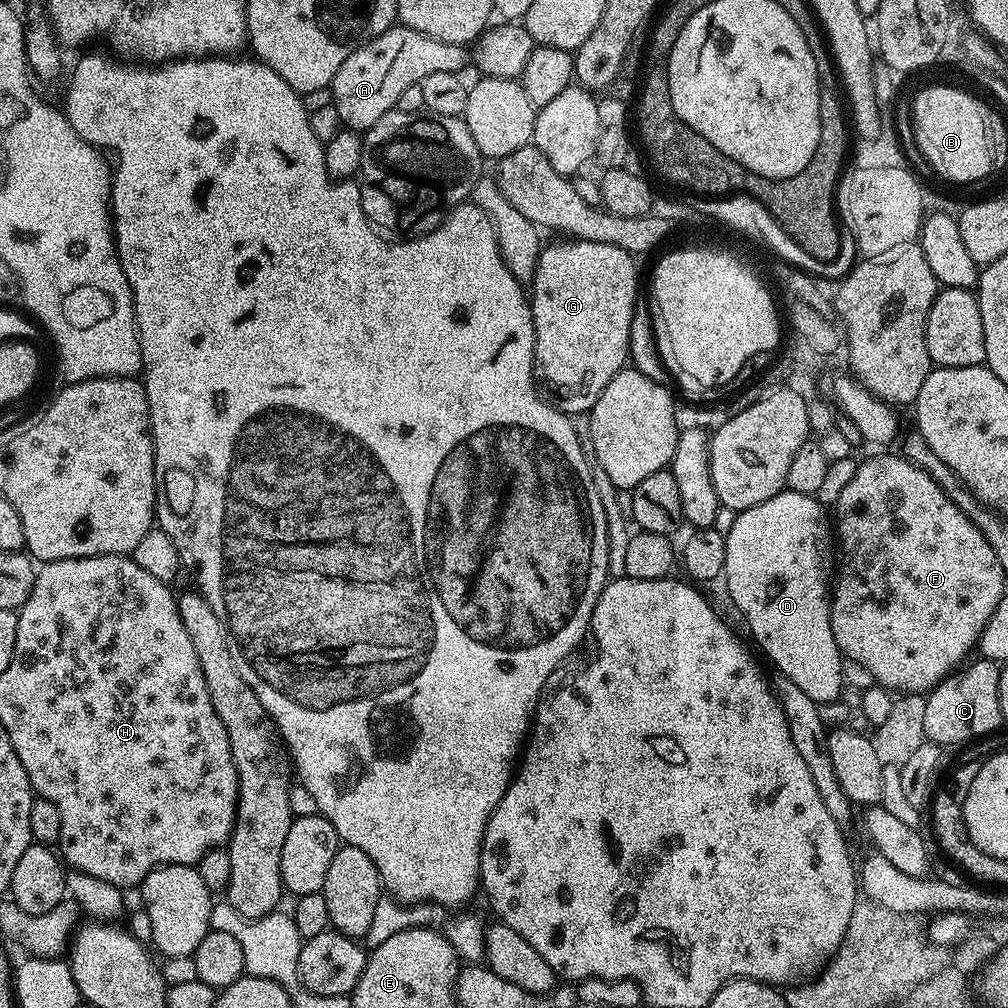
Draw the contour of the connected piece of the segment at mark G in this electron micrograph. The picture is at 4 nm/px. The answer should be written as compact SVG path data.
M575 238L561 240L564 240L561 244L545 243L541 247L530 281L530 303L536 335L534 376L546 393L548 403L573 417L591 412L602 390L606 390L608 383L629 363L630 322L638 299L637 261L626 250L618 250L618 246Z

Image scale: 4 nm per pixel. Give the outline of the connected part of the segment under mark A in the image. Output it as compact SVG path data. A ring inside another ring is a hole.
M393 26L378 34L378 38L365 42L350 54L350 58L346 58L346 62L342 62L342 66L338 66L338 74L334 74L330 85L331 104L338 110L345 129L367 130L378 122L378 118L395 109L406 86L420 84L429 74L463 73L464 63L467 65L469 60L463 44L438 42L438 38L430 38L418 30Z

